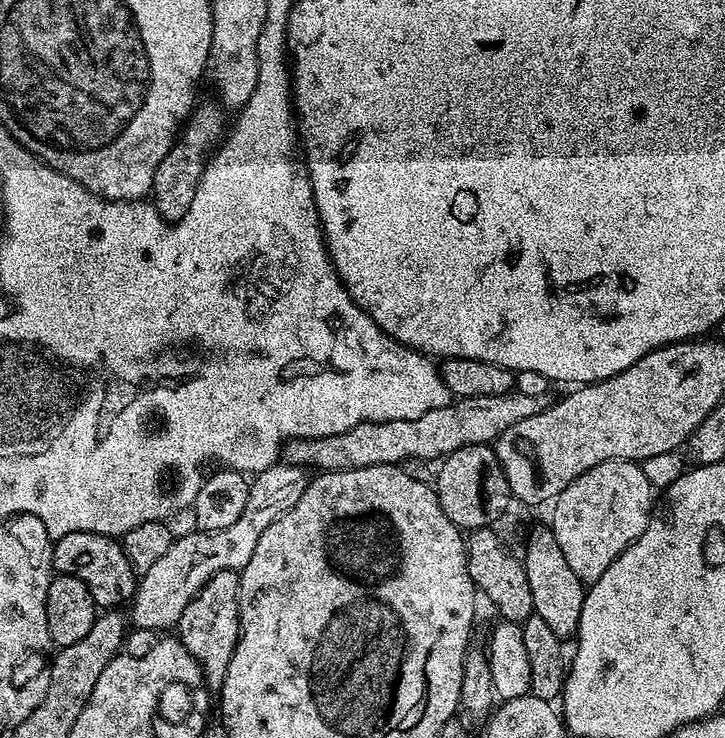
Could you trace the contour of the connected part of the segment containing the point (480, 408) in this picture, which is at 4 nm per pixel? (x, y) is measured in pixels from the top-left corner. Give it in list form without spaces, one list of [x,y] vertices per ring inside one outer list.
[[[515,390],[501,396],[471,396],[465,400],[457,399],[447,408],[430,410],[430,414],[422,414],[422,418],[373,424],[365,422],[342,434],[334,434],[321,440],[304,440],[304,456],[308,456],[308,466],[312,466],[312,456],[316,456],[315,467],[320,470],[327,464],[332,464],[332,472],[383,464],[399,466],[408,458],[436,462],[462,446],[491,445],[503,432],[510,430],[514,422],[522,422],[522,418],[530,418],[552,407],[553,403],[551,395],[530,398],[530,394]]]

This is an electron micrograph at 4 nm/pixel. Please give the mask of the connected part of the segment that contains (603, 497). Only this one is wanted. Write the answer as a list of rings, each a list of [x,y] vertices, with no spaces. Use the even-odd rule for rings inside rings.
[[[630,460],[602,462],[582,474],[562,494],[556,497],[552,508],[550,527],[562,555],[583,580],[591,586],[606,574],[606,566],[614,562],[638,537],[648,529],[654,515],[654,489],[646,478],[643,467]]]

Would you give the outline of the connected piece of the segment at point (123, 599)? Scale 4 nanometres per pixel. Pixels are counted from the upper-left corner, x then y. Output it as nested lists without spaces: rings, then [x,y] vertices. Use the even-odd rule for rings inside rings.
[[[75,532],[59,537],[52,546],[53,569],[62,575],[77,576],[93,595],[97,609],[116,610],[127,605],[136,593],[138,573],[126,558],[119,539],[93,532]],[[124,604],[124,605],[120,605]]]

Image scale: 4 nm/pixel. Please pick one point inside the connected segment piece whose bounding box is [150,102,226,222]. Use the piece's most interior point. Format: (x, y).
(174, 184)

